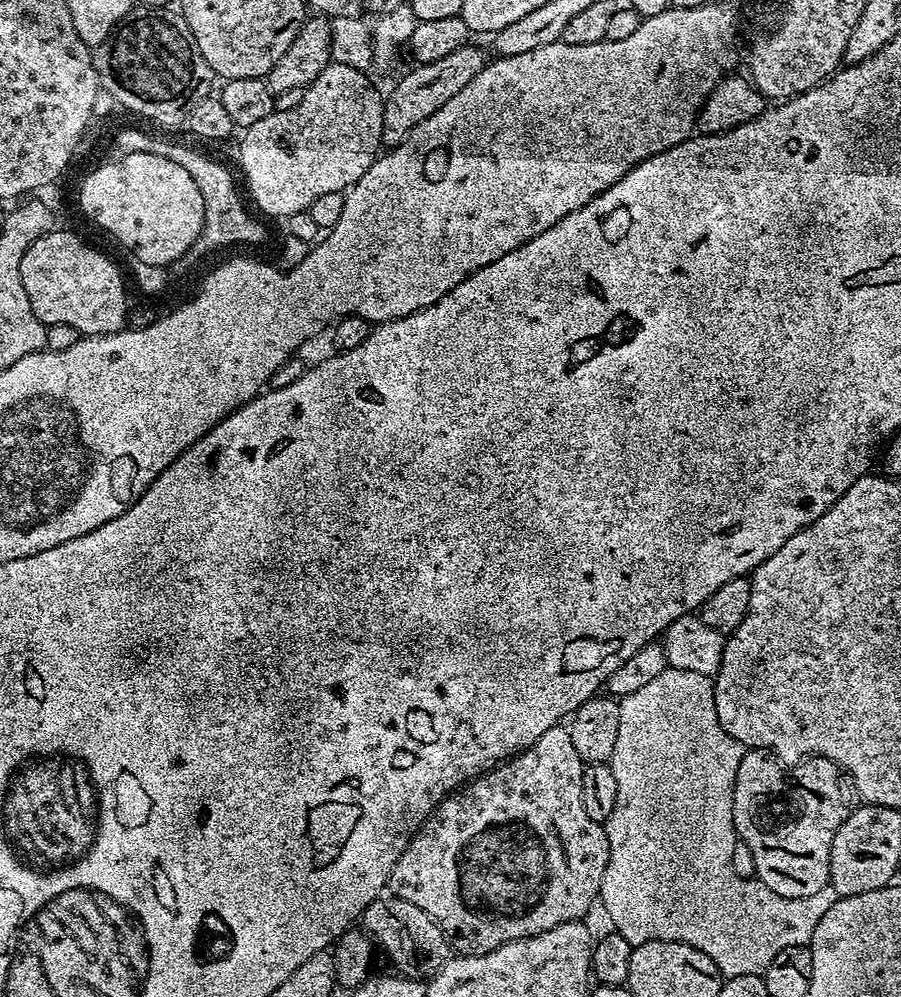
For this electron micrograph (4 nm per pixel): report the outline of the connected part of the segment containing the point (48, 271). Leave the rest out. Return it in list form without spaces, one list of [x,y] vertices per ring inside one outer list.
[[[53,230],[46,233],[22,257],[22,286],[30,297],[30,307],[45,326],[49,324],[65,324],[74,326],[81,337],[105,336],[111,332],[119,332],[128,323],[130,299],[124,289],[124,276],[120,268],[104,252],[91,248],[80,236],[72,232]]]

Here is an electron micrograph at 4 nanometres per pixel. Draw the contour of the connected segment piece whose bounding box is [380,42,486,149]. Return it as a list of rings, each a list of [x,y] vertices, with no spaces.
[[[466,43],[458,50],[454,50],[454,54],[446,54],[446,58],[438,58],[438,62],[412,66],[412,69],[389,92],[386,92],[380,139],[385,149],[398,147],[423,120],[434,114],[434,110],[446,106],[446,102],[450,102],[450,98],[454,98],[454,94],[458,94],[458,90],[462,90],[462,86],[466,86],[470,78],[481,72],[486,57],[483,50],[475,48],[474,44]]]

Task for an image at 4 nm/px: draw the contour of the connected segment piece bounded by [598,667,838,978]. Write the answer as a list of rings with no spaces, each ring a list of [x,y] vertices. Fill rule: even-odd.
[[[667,667],[658,678],[651,679],[642,690],[623,697],[619,701],[618,714],[618,742],[614,742],[614,754],[611,758],[614,782],[618,782],[618,798],[614,798],[614,810],[606,822],[608,841],[610,842],[610,858],[606,862],[606,874],[602,878],[602,886],[598,897],[599,903],[604,903],[608,916],[612,919],[611,927],[626,938],[633,946],[644,944],[647,940],[673,940],[694,946],[702,950],[718,966],[718,970],[725,978],[730,976],[758,976],[763,974],[766,966],[774,962],[774,957],[786,950],[786,946],[802,946],[812,939],[818,922],[822,922],[826,910],[834,906],[837,900],[836,891],[831,886],[818,890],[818,894],[810,894],[806,898],[782,898],[782,894],[774,894],[770,886],[755,878],[744,880],[734,874],[732,865],[732,851],[738,842],[736,827],[734,826],[734,782],[738,774],[738,766],[745,754],[745,747],[739,744],[730,734],[726,734],[724,727],[718,722],[716,707],[714,706],[714,692],[712,680],[702,674],[693,674],[691,670],[674,670]]]

